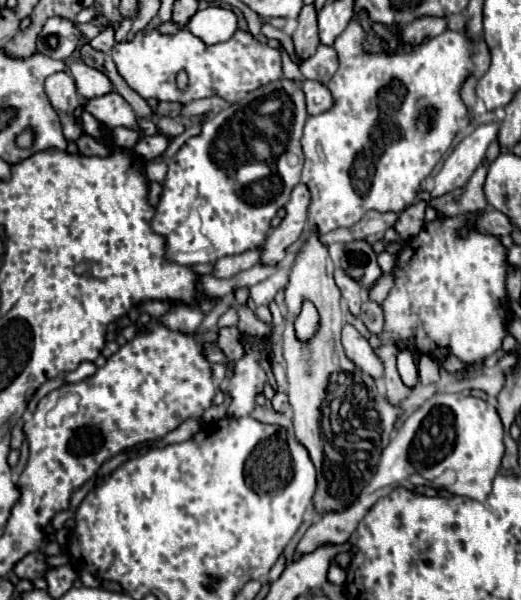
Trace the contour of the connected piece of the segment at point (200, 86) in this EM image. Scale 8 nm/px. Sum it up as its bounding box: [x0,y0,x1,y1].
[111,28,283,104]

